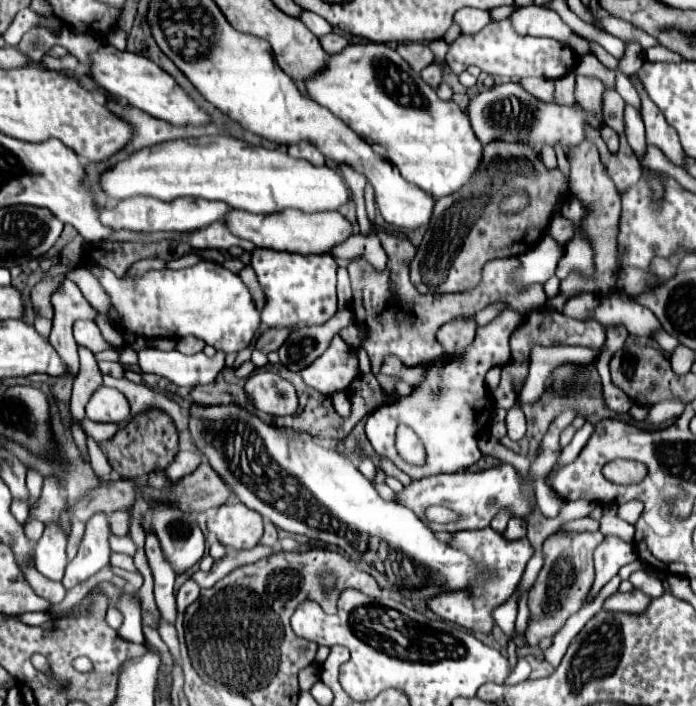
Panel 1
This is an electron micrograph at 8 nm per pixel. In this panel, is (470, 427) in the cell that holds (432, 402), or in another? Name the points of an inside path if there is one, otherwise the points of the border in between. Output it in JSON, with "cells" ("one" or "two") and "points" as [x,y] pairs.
{"cells":"one","points":[[459,425]]}

